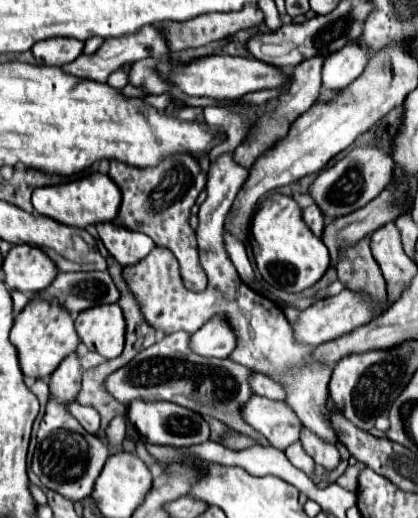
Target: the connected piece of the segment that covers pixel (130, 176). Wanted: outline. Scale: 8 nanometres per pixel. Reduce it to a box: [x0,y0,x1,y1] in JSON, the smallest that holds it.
[109,154,207,292]

